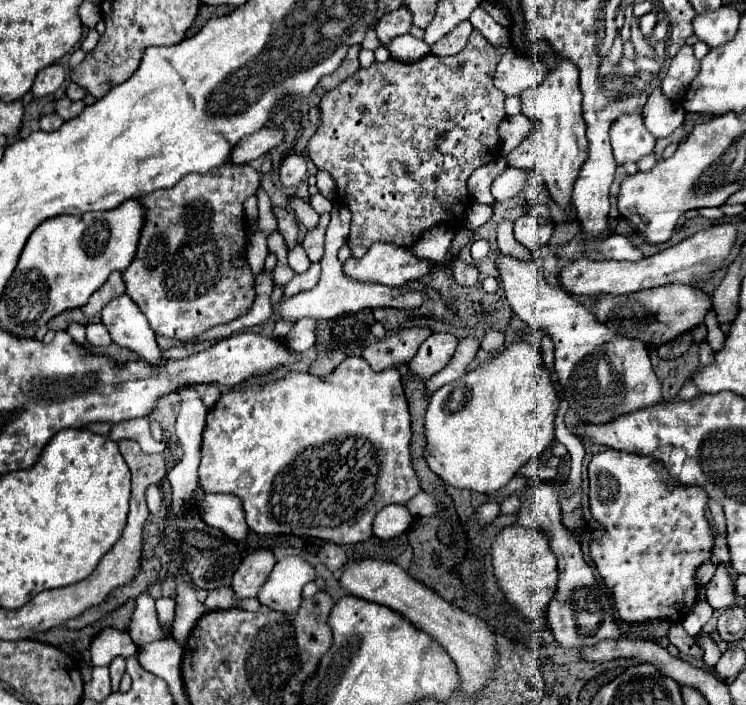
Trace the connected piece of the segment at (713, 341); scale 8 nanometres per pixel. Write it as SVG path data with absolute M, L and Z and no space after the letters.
M713 310L707 314L705 324L707 324L707 342L715 352L719 352L723 348L723 344L725 344L725 334L721 332L719 324L715 322L715 312Z

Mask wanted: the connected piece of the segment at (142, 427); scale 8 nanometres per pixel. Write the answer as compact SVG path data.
M131 418L131 420L123 420L123 422L117 422L111 428L111 434L109 434L115 442L123 440L123 438L133 438L141 444L141 450L147 452L147 454L153 454L153 452L163 452L169 448L169 442L157 442L153 440L151 432L149 432L149 420L147 418Z

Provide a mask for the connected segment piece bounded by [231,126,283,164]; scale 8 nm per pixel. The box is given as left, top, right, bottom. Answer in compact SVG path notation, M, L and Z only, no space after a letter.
M261 128L259 132L241 138L239 144L231 152L233 164L249 164L251 160L257 160L259 156L267 154L271 148L283 142L283 128Z

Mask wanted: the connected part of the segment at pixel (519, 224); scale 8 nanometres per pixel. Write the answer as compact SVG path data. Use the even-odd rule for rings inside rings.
M523 214L515 220L515 240L519 244L523 244L525 248L529 248L531 252L535 252L537 248L545 246L553 234L555 226L551 220L547 218L539 218L533 214Z

